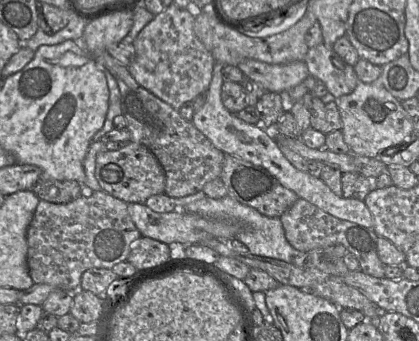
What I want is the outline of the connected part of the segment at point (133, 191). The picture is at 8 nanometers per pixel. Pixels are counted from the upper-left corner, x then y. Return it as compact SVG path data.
M130 142L117 151L101 151L96 156L95 177L101 190L126 203L144 203L153 195L165 191L165 173L153 155L145 146Z

